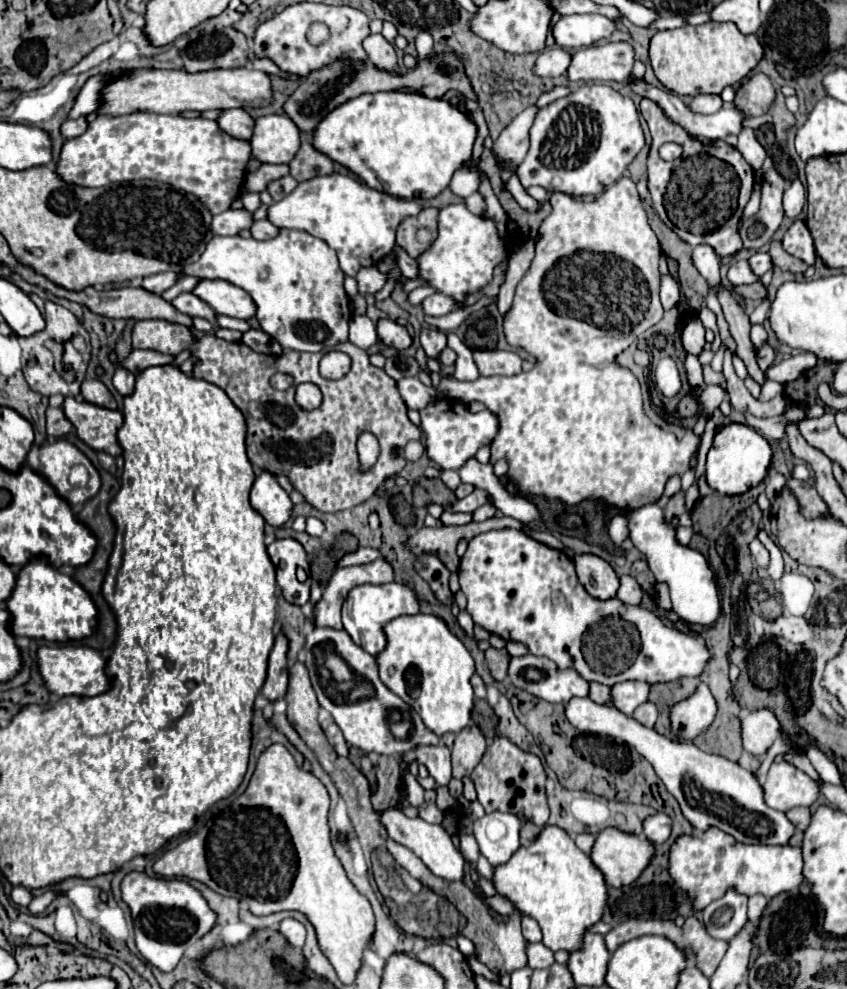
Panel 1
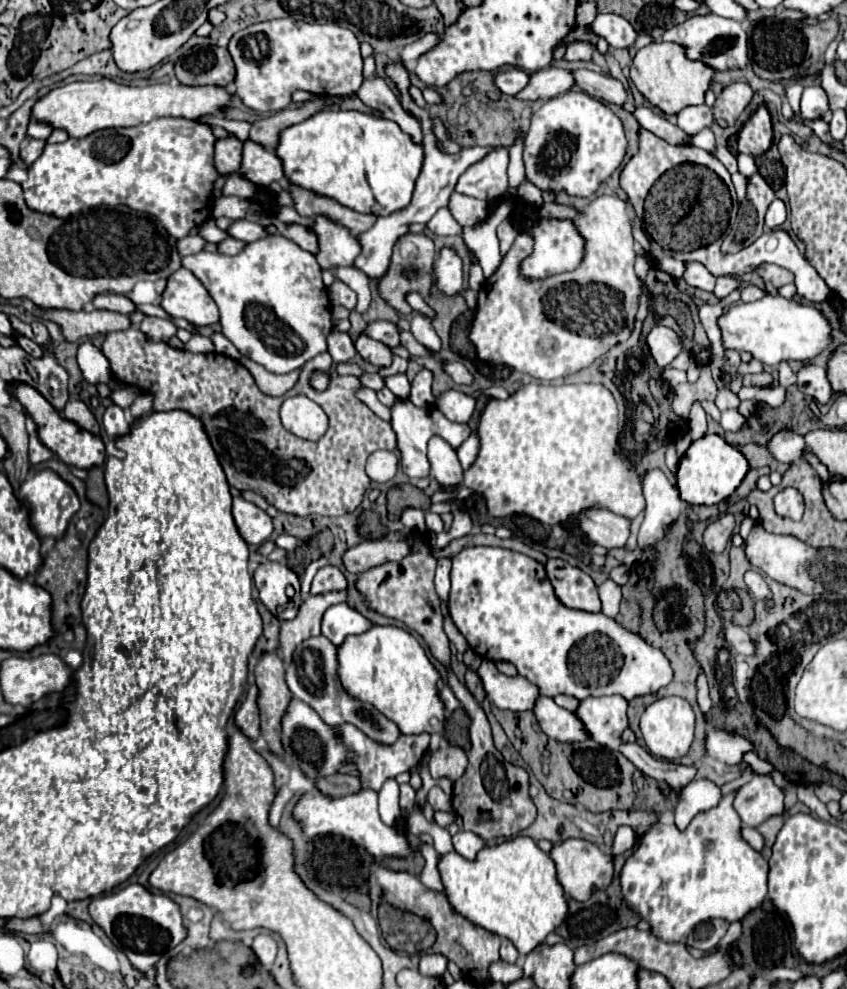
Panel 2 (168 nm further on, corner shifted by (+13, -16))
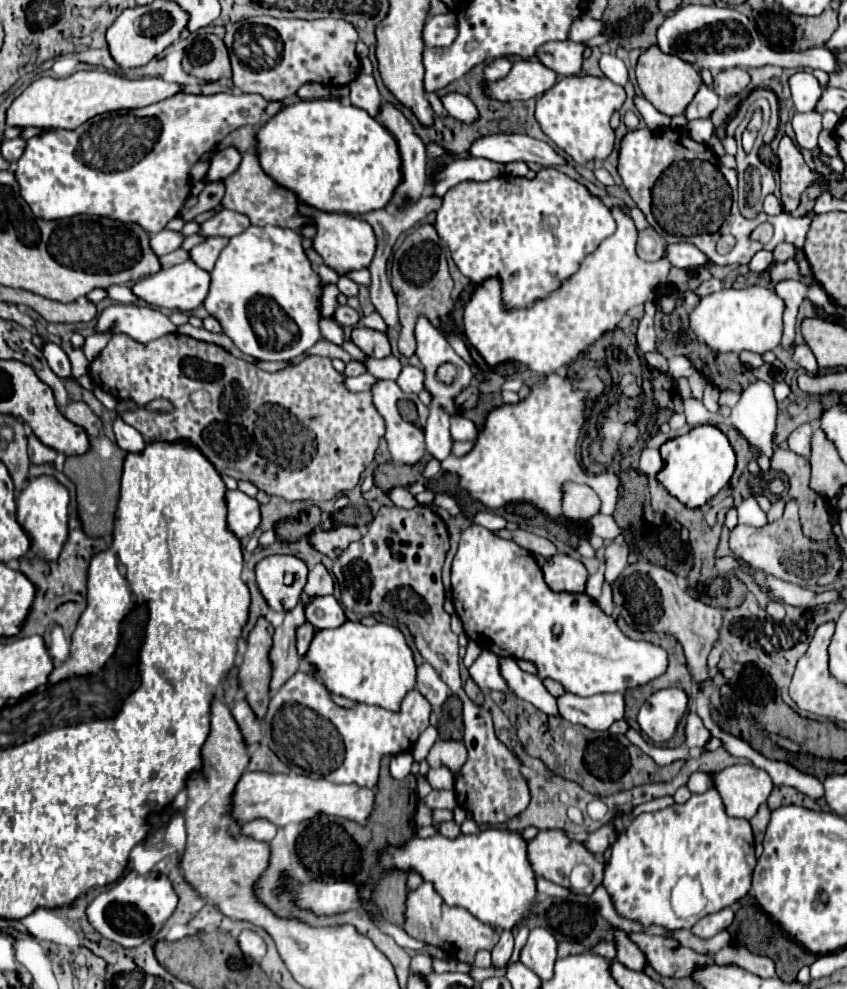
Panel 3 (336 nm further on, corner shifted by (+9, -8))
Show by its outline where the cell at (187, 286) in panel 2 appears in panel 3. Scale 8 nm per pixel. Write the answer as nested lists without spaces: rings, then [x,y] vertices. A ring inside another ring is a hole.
[[[191,260],[177,264],[177,266],[171,266],[167,270],[159,270],[155,276],[143,278],[131,286],[131,292],[137,298],[145,300],[147,304],[153,304],[159,308],[169,308],[169,310],[177,308],[181,312],[189,312],[189,310],[199,308],[207,296],[207,290],[209,290],[209,274],[205,270],[201,270],[197,264],[193,264]]]

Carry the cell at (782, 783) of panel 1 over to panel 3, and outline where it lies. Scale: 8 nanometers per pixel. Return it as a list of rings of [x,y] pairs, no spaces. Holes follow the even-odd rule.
[[[749,764],[727,766],[719,772],[711,772],[709,778],[723,800],[725,812],[745,820],[755,816],[759,804],[767,802],[773,790],[773,782],[767,772]]]

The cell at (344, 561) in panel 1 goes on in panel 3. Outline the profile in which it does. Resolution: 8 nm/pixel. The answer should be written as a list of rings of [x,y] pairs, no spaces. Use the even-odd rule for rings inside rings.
[[[317,564],[311,572],[309,572],[309,580],[303,588],[303,592],[307,596],[325,596],[325,594],[333,594],[333,578],[327,572],[327,568],[323,564]]]

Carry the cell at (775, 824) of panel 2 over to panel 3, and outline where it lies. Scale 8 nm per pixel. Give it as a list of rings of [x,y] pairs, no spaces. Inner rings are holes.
[[[761,804],[761,806],[759,806],[759,812],[749,820],[749,824],[751,824],[751,828],[753,828],[753,836],[755,836],[757,848],[759,848],[761,842],[763,842],[763,834],[765,834],[765,828],[767,828],[767,824],[769,824],[769,816],[771,816],[771,810],[767,808],[767,804]]]

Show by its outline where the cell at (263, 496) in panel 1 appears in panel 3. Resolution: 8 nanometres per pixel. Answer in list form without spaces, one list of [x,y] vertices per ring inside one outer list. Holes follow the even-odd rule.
[[[227,490],[225,504],[227,504],[227,528],[239,540],[251,536],[261,522],[259,502],[243,494],[241,490]]]

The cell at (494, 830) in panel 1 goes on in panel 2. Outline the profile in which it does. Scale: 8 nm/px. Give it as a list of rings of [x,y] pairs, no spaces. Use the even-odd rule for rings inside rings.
[[[459,830],[453,836],[453,846],[455,846],[455,852],[461,854],[463,858],[475,860],[475,856],[487,846],[487,842],[481,836],[475,836],[475,832],[463,832],[463,830]]]

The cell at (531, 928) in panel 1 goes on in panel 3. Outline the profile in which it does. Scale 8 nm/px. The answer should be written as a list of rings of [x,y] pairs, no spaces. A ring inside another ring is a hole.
[[[503,930],[499,942],[491,950],[491,966],[493,968],[503,968],[509,962],[511,954],[513,954],[513,932]]]

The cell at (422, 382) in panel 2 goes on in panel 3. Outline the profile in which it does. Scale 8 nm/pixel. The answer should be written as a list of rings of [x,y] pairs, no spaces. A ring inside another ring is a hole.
[[[405,364],[403,368],[401,368],[401,374],[399,374],[399,378],[395,380],[397,384],[399,384],[399,388],[403,390],[403,392],[421,392],[423,390],[423,372],[419,370],[419,368],[415,368],[415,366],[409,366],[409,364]]]

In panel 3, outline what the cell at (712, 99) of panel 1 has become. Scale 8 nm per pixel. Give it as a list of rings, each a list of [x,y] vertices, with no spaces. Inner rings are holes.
[[[701,86],[699,92],[695,94],[695,98],[691,100],[691,104],[687,106],[685,110],[685,116],[689,120],[695,120],[695,118],[709,118],[711,112],[717,108],[719,104],[719,96],[709,88],[709,86]]]

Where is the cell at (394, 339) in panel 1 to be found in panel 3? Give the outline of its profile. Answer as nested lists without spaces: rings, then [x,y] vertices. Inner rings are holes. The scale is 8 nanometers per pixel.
[[[359,326],[359,328],[353,328],[351,340],[357,348],[361,348],[371,358],[385,358],[391,354],[391,344],[383,332]]]

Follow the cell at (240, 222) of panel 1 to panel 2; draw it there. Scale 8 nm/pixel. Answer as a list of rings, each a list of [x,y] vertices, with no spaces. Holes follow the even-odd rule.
[[[191,232],[189,236],[185,236],[185,238],[181,238],[181,240],[177,242],[177,250],[179,250],[181,256],[197,254],[197,252],[201,252],[201,250],[205,248],[205,244],[207,244],[207,240],[205,240],[201,234]]]

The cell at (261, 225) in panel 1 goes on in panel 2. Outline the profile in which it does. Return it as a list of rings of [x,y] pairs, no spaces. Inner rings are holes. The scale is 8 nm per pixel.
[[[227,238],[227,240],[223,240],[223,242],[219,244],[219,252],[221,252],[221,254],[227,254],[227,256],[235,256],[235,254],[239,254],[245,246],[247,246],[247,242],[243,242],[243,240]]]

